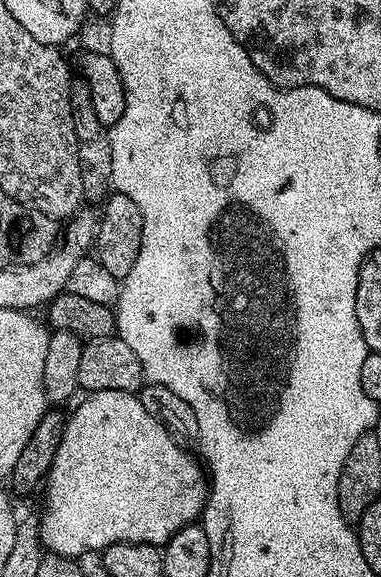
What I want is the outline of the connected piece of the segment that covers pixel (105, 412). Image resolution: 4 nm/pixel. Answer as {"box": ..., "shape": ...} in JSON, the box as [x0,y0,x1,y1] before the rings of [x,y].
{"box":[38,390,210,558],"shape":[[[98,390],[87,393],[83,398],[85,400],[73,410],[72,416],[70,412],[67,417],[62,442],[58,442],[58,454],[54,454],[54,462],[50,466],[46,483],[42,488],[42,493],[44,492],[44,517],[39,517],[38,520],[41,545],[49,553],[81,558],[80,556],[86,555],[87,552],[97,551],[96,553],[99,553],[112,544],[155,544],[163,546],[174,534],[178,534],[178,530],[182,530],[188,524],[197,523],[201,519],[204,503],[208,501],[208,485],[210,483],[201,461],[195,455],[192,457],[188,453],[191,451],[176,444],[174,438],[170,438],[170,434],[162,426],[162,422],[158,422],[158,418],[154,418],[154,414],[150,414],[150,410],[146,410],[146,406],[142,406],[137,393],[123,392],[122,390]]]}

